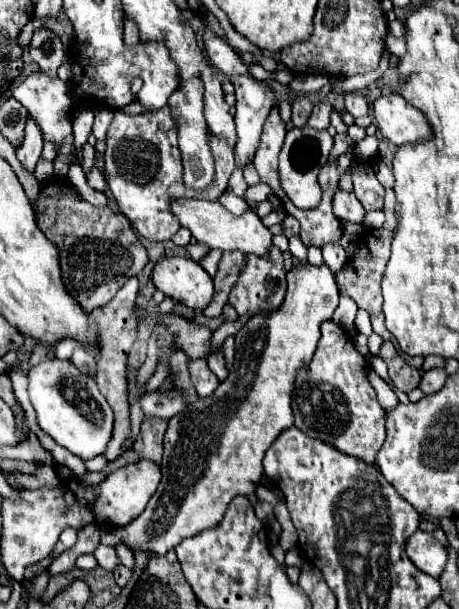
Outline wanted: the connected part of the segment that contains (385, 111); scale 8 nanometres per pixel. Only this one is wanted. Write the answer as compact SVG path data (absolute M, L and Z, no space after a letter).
M392 93L374 101L374 119L378 129L396 147L432 137L432 127L424 113L410 105L402 95Z

